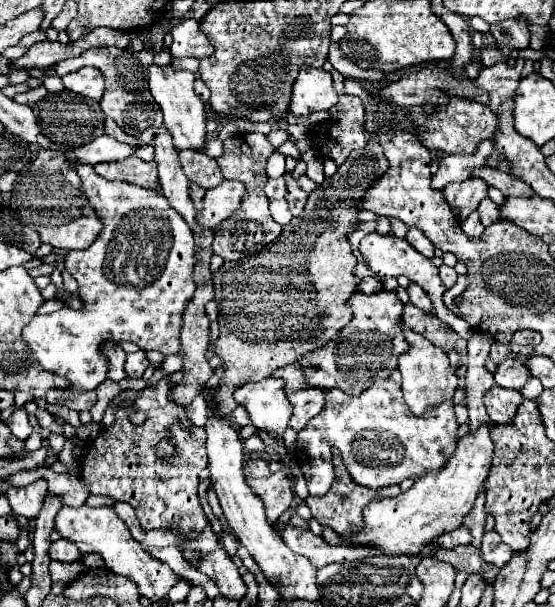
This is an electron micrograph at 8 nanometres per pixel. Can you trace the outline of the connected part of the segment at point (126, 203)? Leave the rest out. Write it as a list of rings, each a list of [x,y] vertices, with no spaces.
[[[78,165],[76,167],[82,183],[84,183],[84,193],[88,197],[88,201],[96,207],[98,211],[98,217],[102,219],[104,223],[104,229],[102,233],[98,235],[98,239],[84,251],[70,251],[66,255],[66,269],[70,271],[70,275],[78,281],[78,297],[80,301],[84,303],[82,309],[70,309],[70,307],[64,307],[60,311],[54,311],[52,315],[34,315],[34,319],[30,319],[30,323],[22,329],[22,341],[28,345],[28,349],[34,353],[36,361],[42,365],[44,371],[50,371],[50,373],[56,373],[60,377],[66,377],[70,381],[70,385],[66,387],[68,391],[68,399],[74,399],[74,395],[78,393],[84,393],[84,391],[92,391],[96,389],[102,381],[106,381],[106,373],[108,373],[108,359],[106,355],[102,353],[102,345],[104,343],[120,343],[120,341],[132,341],[136,343],[140,349],[144,351],[160,351],[162,355],[174,355],[180,351],[180,329],[182,329],[182,315],[184,315],[184,309],[186,309],[186,303],[190,303],[190,297],[194,297],[194,279],[192,279],[192,269],[196,265],[196,243],[194,243],[194,235],[188,227],[188,223],[170,207],[168,199],[152,189],[144,189],[144,187],[138,187],[134,183],[124,183],[124,181],[108,181],[100,175],[94,173],[94,169],[90,165]]]

